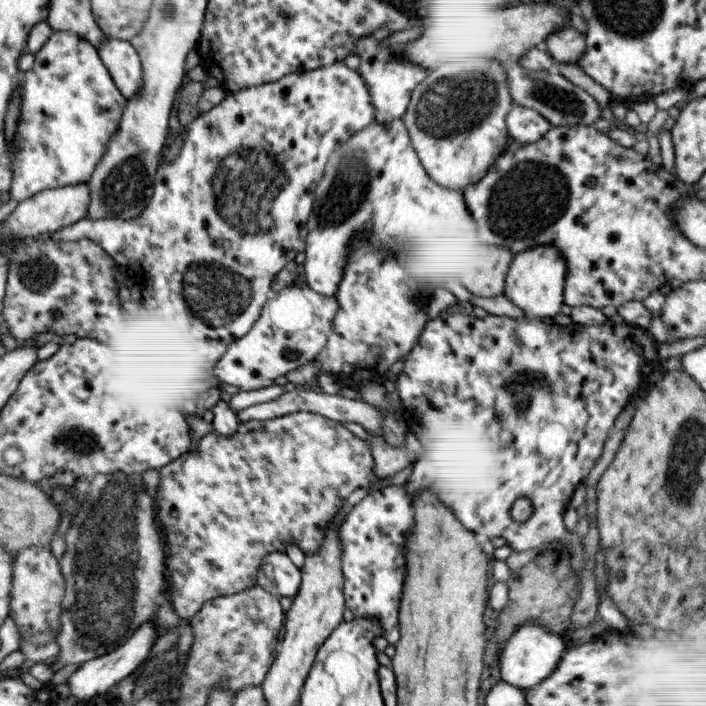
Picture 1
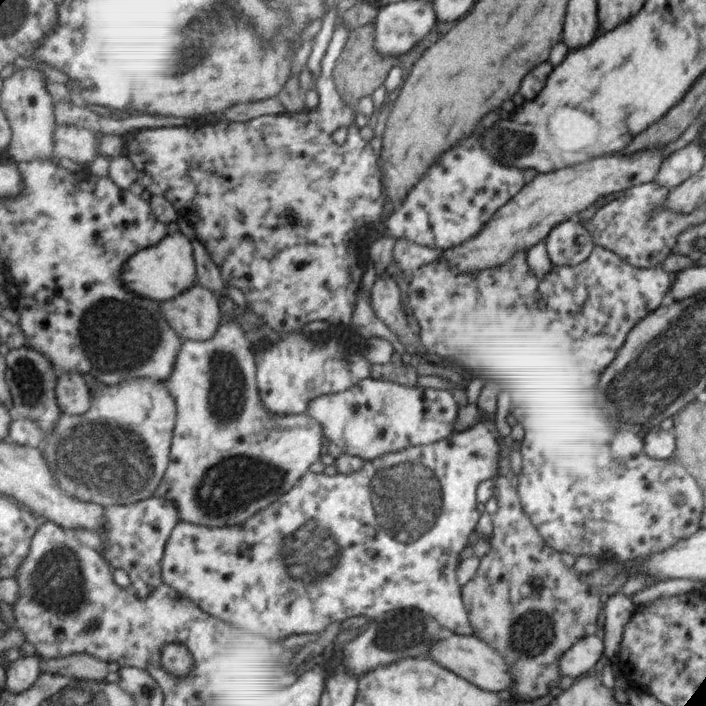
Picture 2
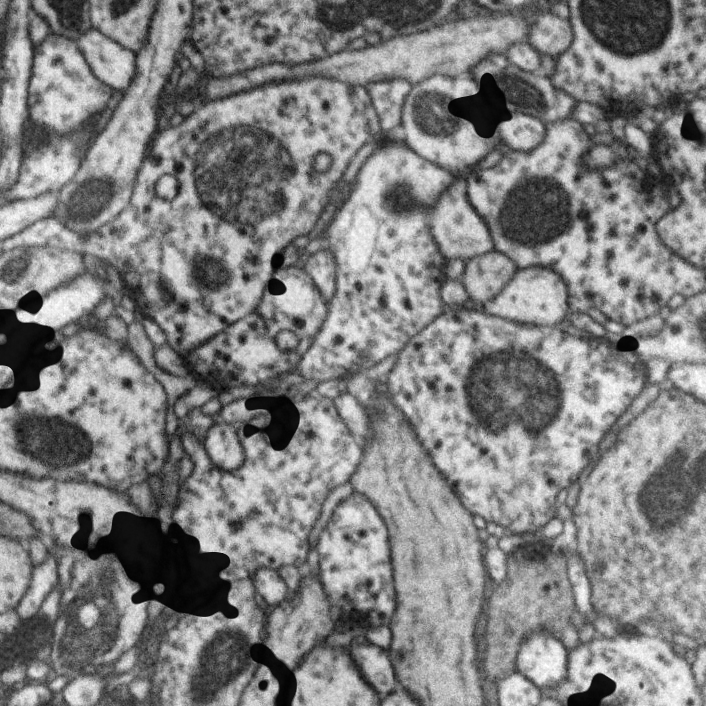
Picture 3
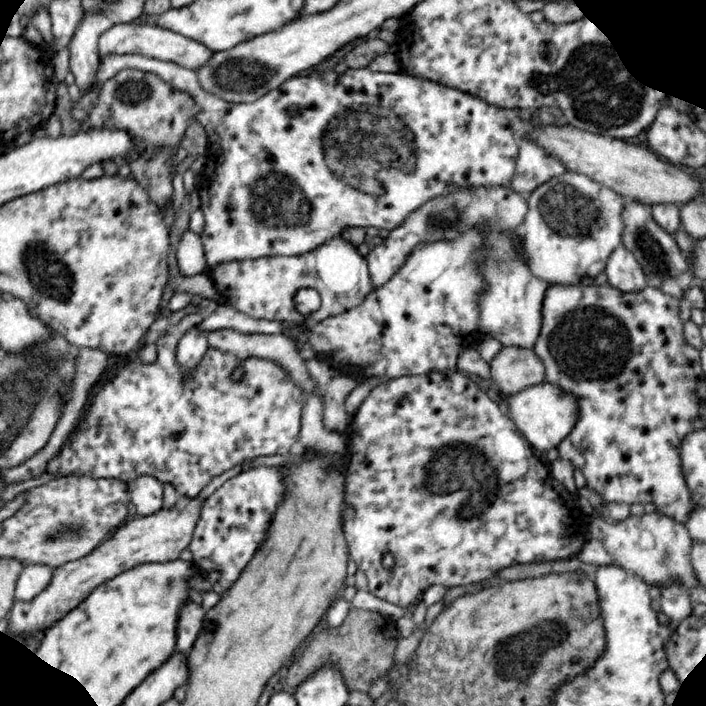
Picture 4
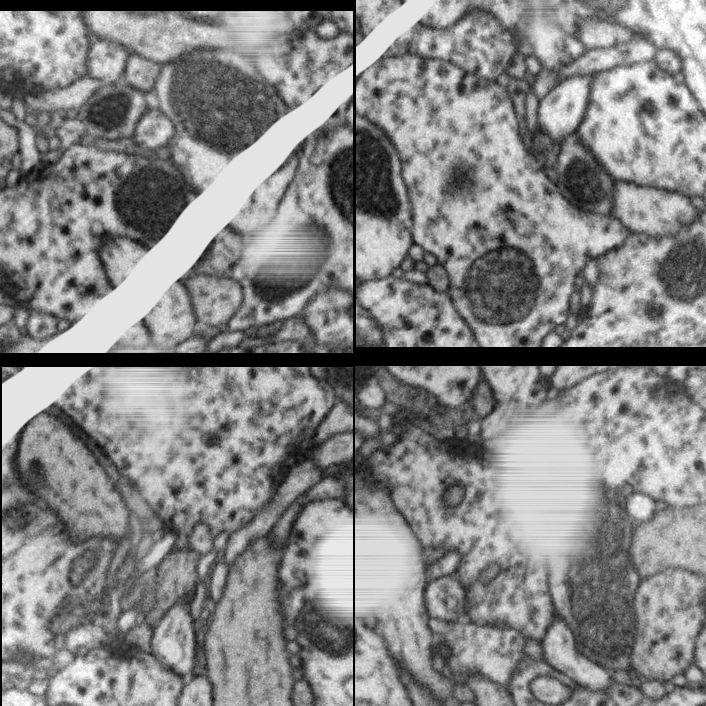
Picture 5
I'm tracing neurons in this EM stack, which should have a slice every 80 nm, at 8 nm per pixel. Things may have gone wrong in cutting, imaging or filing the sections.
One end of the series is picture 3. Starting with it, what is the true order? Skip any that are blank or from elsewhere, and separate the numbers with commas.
3, 4, 1, 2, 5

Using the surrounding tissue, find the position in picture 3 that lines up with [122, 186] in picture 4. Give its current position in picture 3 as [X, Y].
[72, 345]

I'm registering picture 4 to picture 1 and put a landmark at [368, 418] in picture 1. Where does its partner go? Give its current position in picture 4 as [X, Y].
[321, 402]

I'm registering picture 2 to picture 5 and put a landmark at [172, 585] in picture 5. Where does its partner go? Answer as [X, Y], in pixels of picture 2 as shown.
[352, 71]

